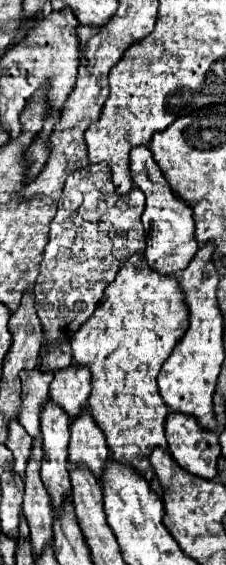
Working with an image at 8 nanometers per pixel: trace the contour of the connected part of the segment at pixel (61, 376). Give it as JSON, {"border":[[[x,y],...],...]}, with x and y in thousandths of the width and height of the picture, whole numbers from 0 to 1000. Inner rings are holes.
{"border":[[[319,642],[310,650],[239,660],[221,678],[221,706],[248,710],[310,738],[336,738],[354,724],[381,720],[398,688],[398,653]]]}

